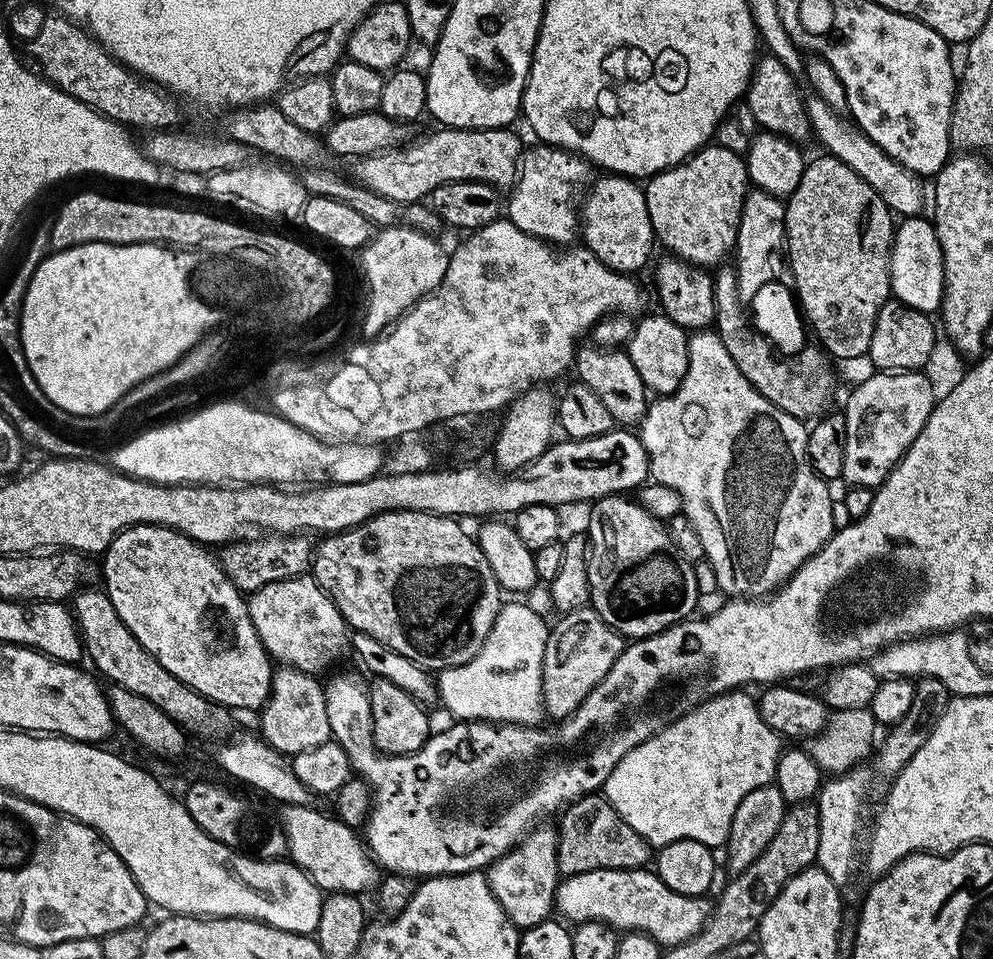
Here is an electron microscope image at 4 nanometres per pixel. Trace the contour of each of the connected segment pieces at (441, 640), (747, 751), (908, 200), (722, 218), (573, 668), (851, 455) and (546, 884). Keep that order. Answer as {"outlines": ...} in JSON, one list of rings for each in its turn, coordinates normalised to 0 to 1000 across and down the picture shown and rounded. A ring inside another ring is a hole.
{"outlines":[[[[386,534],[368,546],[363,546],[359,551],[351,551],[348,555],[339,555],[331,558],[317,572],[312,589],[312,600],[315,605],[322,608],[322,613],[340,632],[340,636],[346,642],[346,648],[350,650],[354,659],[373,661],[373,665],[381,665],[385,674],[393,674],[393,678],[401,678],[401,682],[409,682],[426,697],[442,703],[449,697],[460,697],[469,690],[473,690],[485,678],[497,649],[502,644],[506,633],[506,614],[499,605],[497,594],[493,594],[493,586],[489,586],[487,575],[482,566],[466,551],[462,541],[454,538],[438,538],[432,534]]],[[[749,719],[733,722],[705,734],[663,766],[634,782],[614,805],[606,823],[608,832],[656,883],[666,884],[689,874],[707,878],[718,886],[728,883],[741,843],[749,830],[780,812],[788,783],[787,769],[770,757],[762,733],[751,723]]],[[[821,98],[815,99],[810,105],[814,115],[814,125],[818,128],[820,142],[826,145],[826,150],[833,162],[844,165],[860,177],[872,191],[892,211],[892,215],[899,223],[906,227],[927,224],[931,217],[931,196],[927,185],[914,179],[900,165],[888,157],[871,138],[863,133],[857,124],[849,125],[847,118],[843,114],[837,113]]],[[[710,152],[706,154],[705,157],[700,158],[699,162],[694,163],[693,166],[690,167],[688,171],[680,171],[677,175],[673,175],[669,179],[661,180],[660,184],[656,185],[656,187],[654,187],[652,191],[648,193],[648,197],[649,197],[649,205],[651,206],[651,215],[655,219],[655,231],[657,233],[657,239],[659,240],[659,244],[661,245],[662,251],[664,251],[666,255],[669,253],[670,257],[673,258],[675,262],[677,262],[674,264],[676,264],[678,268],[681,268],[684,271],[689,271],[693,275],[703,275],[705,276],[706,279],[716,281],[718,278],[717,275],[722,274],[721,276],[724,276],[726,273],[729,273],[729,272],[724,273],[724,271],[731,270],[733,265],[735,267],[735,264],[738,262],[738,260],[740,260],[741,249],[743,248],[743,244],[744,244],[745,228],[747,227],[747,223],[748,223],[749,209],[752,206],[755,199],[755,189],[753,187],[753,173],[752,173],[750,164],[748,162],[739,160],[736,156],[726,153],[726,152]]],[[[595,632],[580,634],[563,644],[560,652],[555,652],[546,690],[548,741],[556,753],[571,751],[580,743],[584,733],[602,711],[606,711],[606,707],[610,707],[630,675],[629,664],[617,657]]],[[[889,386],[879,387],[879,392],[874,392],[858,410],[854,413],[854,418],[851,419],[850,424],[848,424],[848,431],[851,434],[852,440],[852,463],[851,463],[851,484],[850,492],[848,495],[849,503],[851,506],[861,507],[863,509],[877,509],[879,511],[886,508],[889,505],[890,499],[902,489],[902,484],[904,481],[912,474],[916,469],[916,465],[920,461],[920,457],[924,457],[924,453],[928,453],[928,444],[933,444],[933,440],[937,436],[939,431],[939,424],[945,420],[941,413],[941,407],[938,406],[937,394],[932,392],[930,387],[923,386],[920,388],[891,388]]],[[[541,861],[526,879],[511,888],[489,909],[497,936],[502,936],[506,949],[525,970],[537,968],[557,954],[560,926],[566,918],[562,907],[561,864],[548,862],[552,861]]]]}

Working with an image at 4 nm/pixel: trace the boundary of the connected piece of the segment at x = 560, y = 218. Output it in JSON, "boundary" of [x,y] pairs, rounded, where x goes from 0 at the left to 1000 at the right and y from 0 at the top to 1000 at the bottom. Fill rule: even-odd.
{"boundary":[[[537,149],[537,154],[527,160],[524,181],[510,209],[510,225],[530,244],[557,257],[576,257],[585,241],[582,205],[589,194],[598,188],[597,172],[591,167],[555,150]],[[584,195],[585,200],[584,200]],[[580,203],[581,209],[580,209]]]}

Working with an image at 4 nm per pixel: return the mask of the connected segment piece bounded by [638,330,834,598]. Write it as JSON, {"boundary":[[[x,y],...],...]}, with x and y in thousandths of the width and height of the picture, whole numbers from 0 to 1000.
{"boundary":[[[706,344],[696,347],[693,351],[694,359],[694,386],[690,391],[686,403],[679,410],[666,412],[658,416],[653,423],[653,431],[642,443],[645,460],[653,470],[653,483],[655,485],[655,496],[660,504],[667,507],[675,507],[675,511],[683,511],[688,537],[695,540],[699,553],[703,553],[703,561],[707,561],[707,574],[709,583],[719,590],[719,599],[723,602],[725,617],[733,624],[772,624],[778,617],[790,612],[790,608],[798,602],[799,593],[794,592],[794,580],[802,580],[803,589],[810,588],[818,580],[828,574],[830,566],[838,560],[839,550],[837,542],[837,526],[840,520],[839,514],[834,514],[835,506],[817,488],[816,478],[813,475],[813,459],[815,447],[811,439],[792,432],[779,419],[775,419],[739,382],[739,373],[731,361],[727,361],[725,347],[720,344]]]}

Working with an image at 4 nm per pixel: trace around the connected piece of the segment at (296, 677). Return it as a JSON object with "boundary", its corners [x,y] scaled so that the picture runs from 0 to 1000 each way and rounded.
{"boundary":[[[282,694],[277,698],[274,707],[274,724],[270,727],[270,759],[264,765],[265,771],[274,767],[274,763],[282,763],[280,783],[285,780],[303,780],[312,783],[316,779],[324,778],[332,772],[332,749],[328,749],[328,728],[326,727],[326,713],[317,704],[301,701],[299,697]]]}

